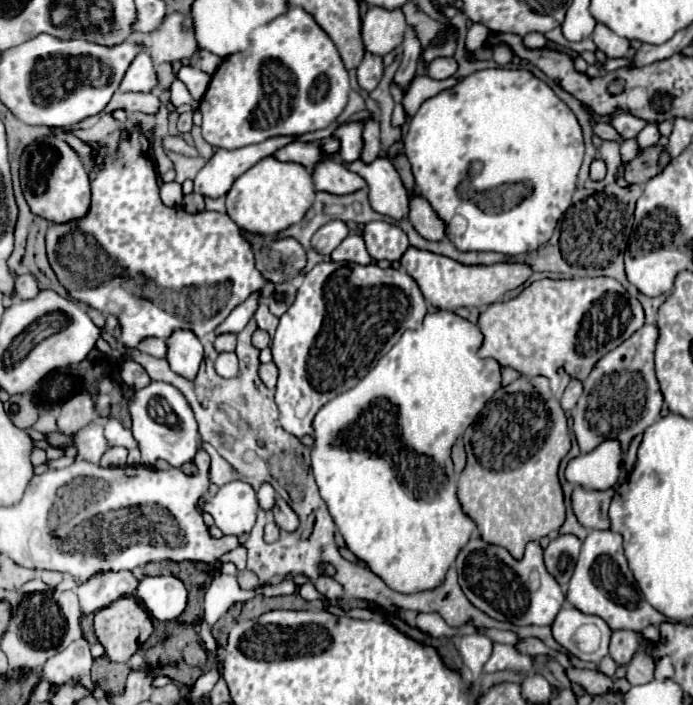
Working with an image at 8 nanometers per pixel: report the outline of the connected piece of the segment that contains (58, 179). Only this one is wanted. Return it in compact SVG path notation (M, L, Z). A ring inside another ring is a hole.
M47 135L25 147L21 155L19 175L23 195L35 215L45 217L53 223L65 223L71 219L85 217L91 199L89 175L81 157L63 139Z

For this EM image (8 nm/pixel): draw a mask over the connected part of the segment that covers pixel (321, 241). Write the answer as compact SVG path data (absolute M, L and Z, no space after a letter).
M329 221L323 225L311 239L311 245L317 253L329 255L345 237L349 235L349 227L343 221Z

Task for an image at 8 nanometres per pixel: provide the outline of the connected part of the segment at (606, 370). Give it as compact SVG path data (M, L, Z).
M643 325L617 349L599 359L587 381L583 381L583 395L573 413L573 431L581 453L589 453L607 439L619 441L621 449L627 451L631 439L657 421L663 407L663 395L653 369L657 335L655 325Z

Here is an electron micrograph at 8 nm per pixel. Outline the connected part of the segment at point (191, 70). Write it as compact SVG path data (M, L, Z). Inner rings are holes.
M183 65L183 67L179 69L177 77L187 85L191 97L197 99L197 101L203 97L203 93L207 91L207 85L209 85L209 81L211 81L211 75L209 75L209 73L201 71L201 69L197 69L197 67L191 67L191 65Z

